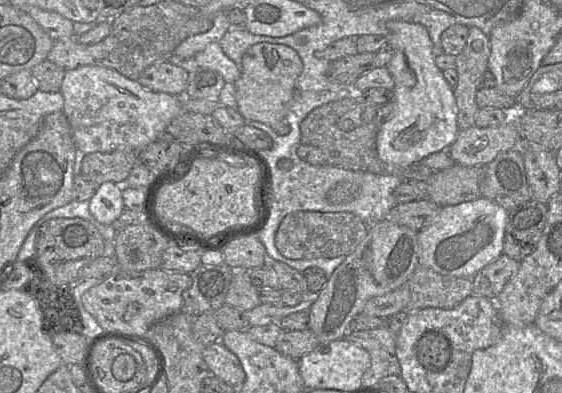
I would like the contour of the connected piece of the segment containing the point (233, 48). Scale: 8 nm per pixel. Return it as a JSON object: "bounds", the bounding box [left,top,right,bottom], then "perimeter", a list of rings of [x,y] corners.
{"bounds":[219,23,297,68],"perimeter":[[[231,23],[219,44],[224,53],[240,68],[243,54],[252,45],[257,43],[273,43],[290,46],[290,43],[295,38],[297,38],[297,32],[283,37],[256,35],[251,33],[244,25]]]}

